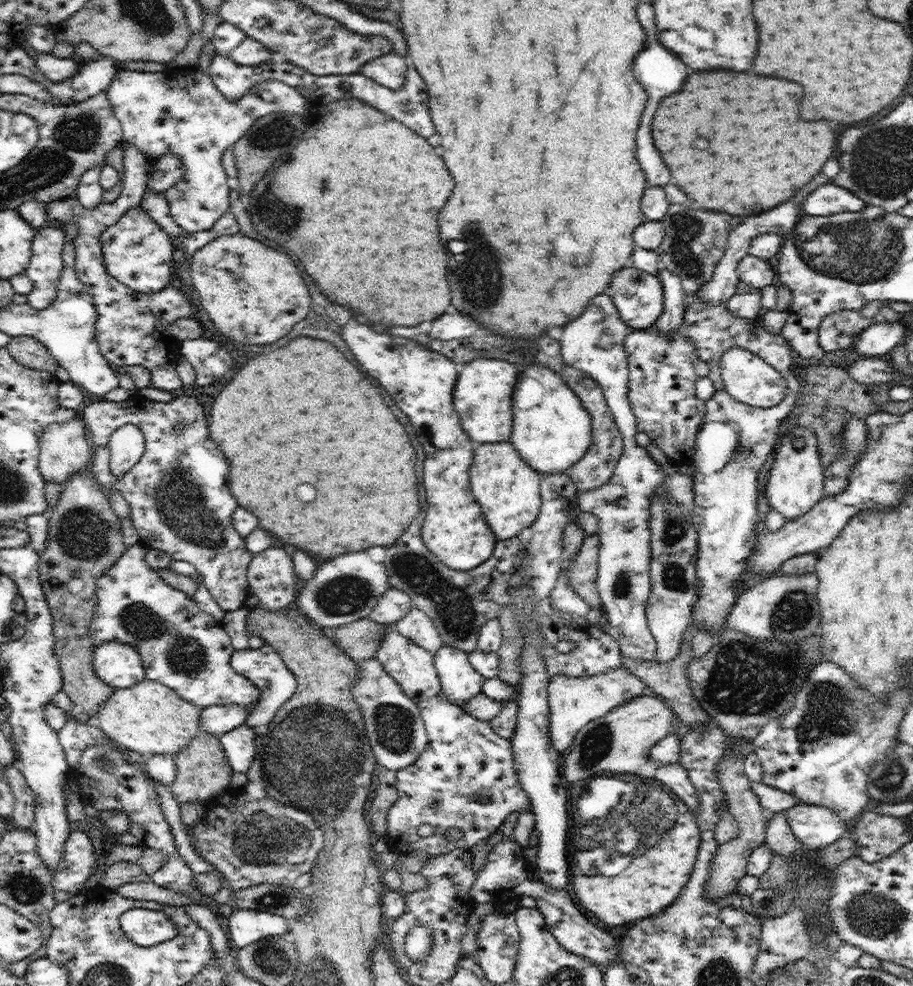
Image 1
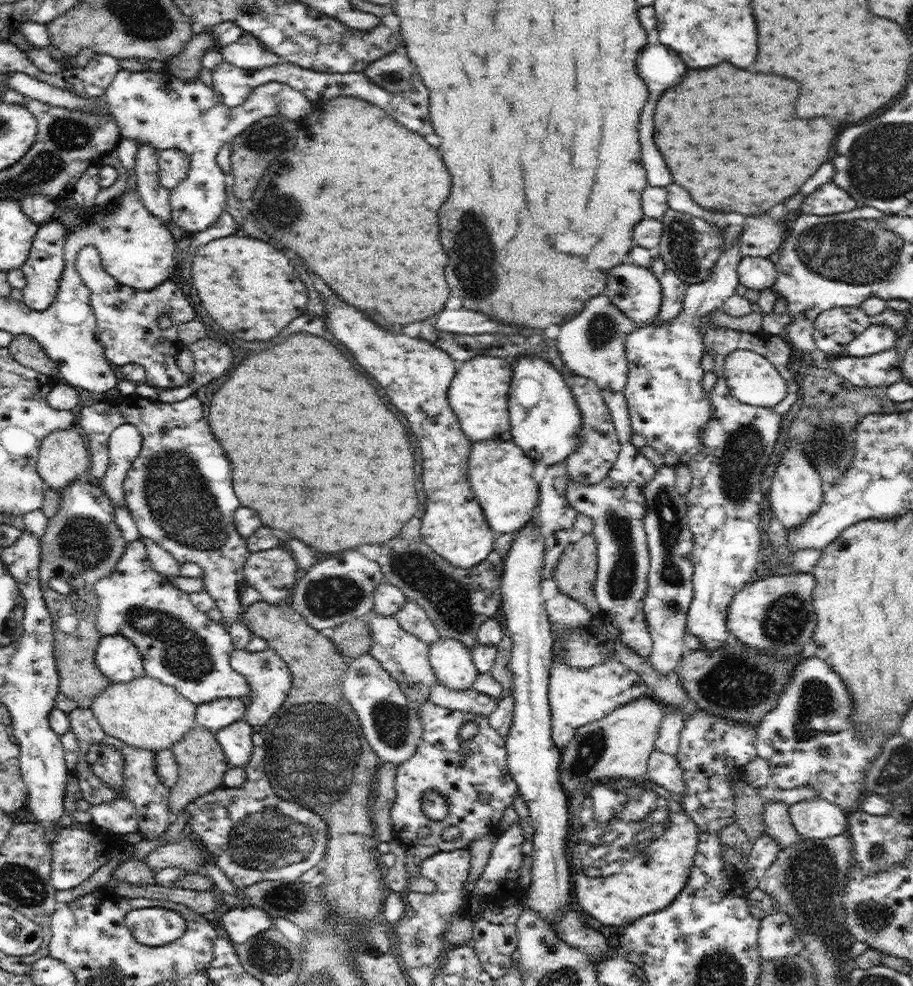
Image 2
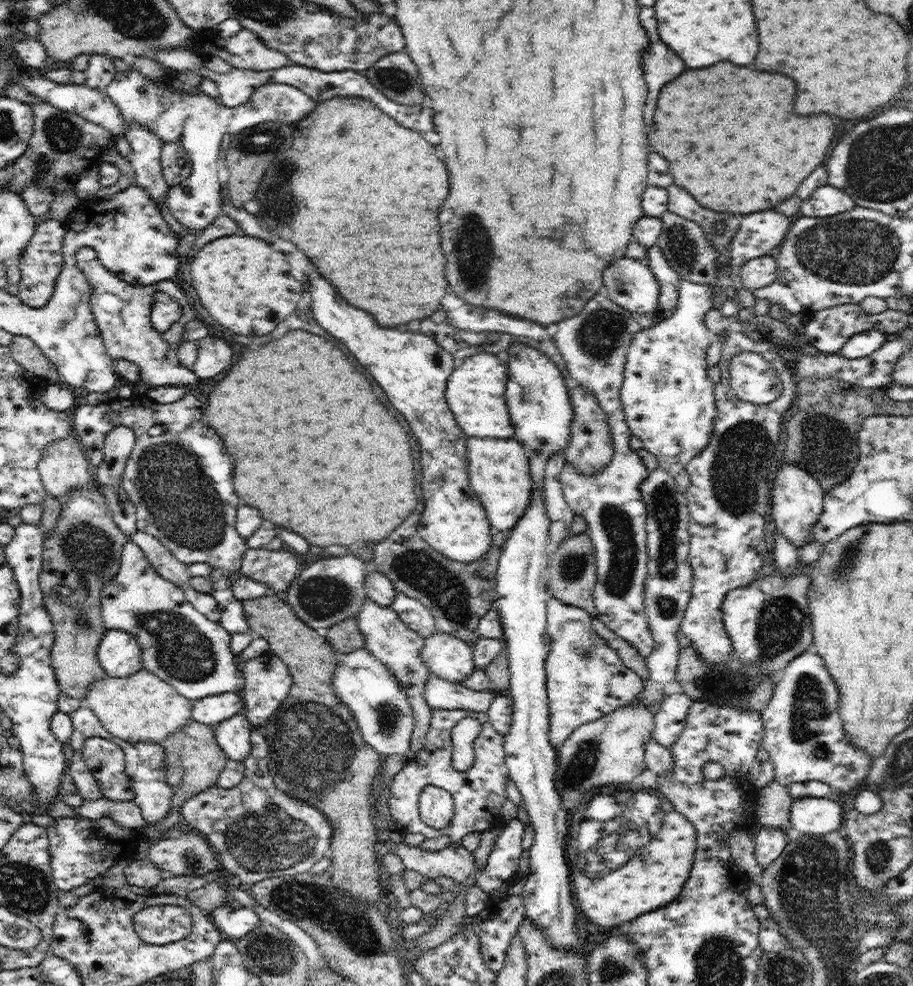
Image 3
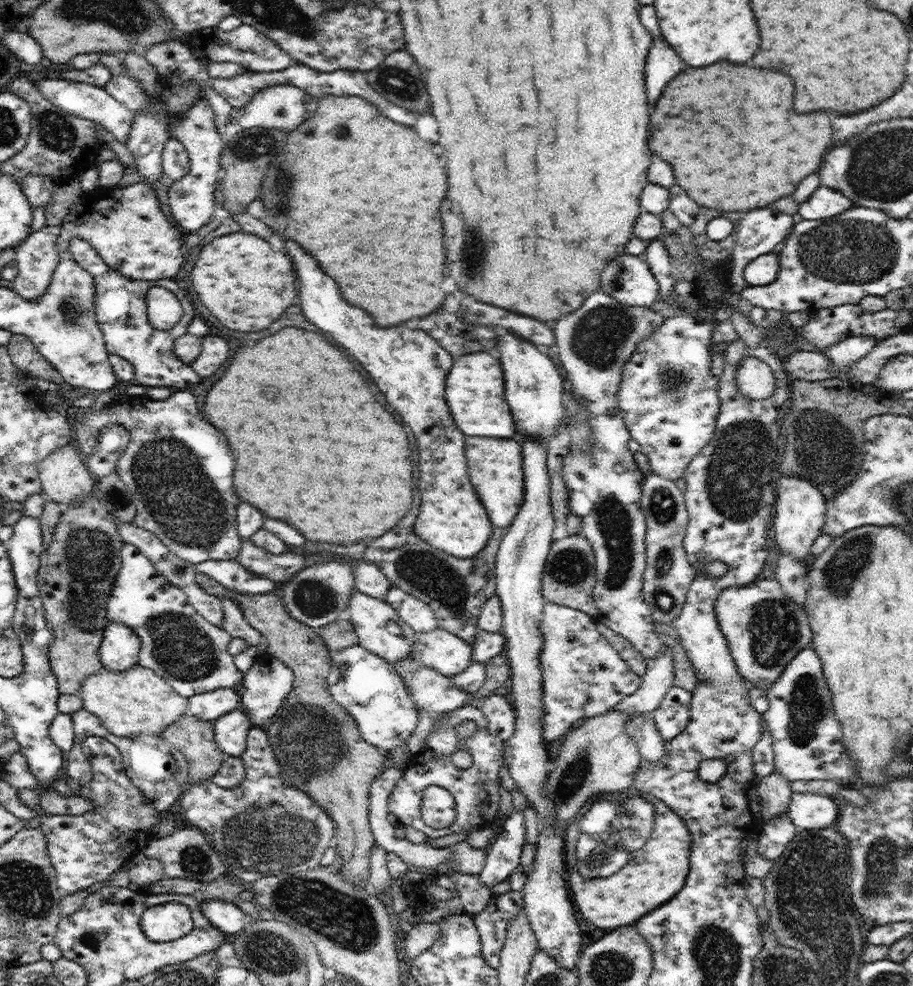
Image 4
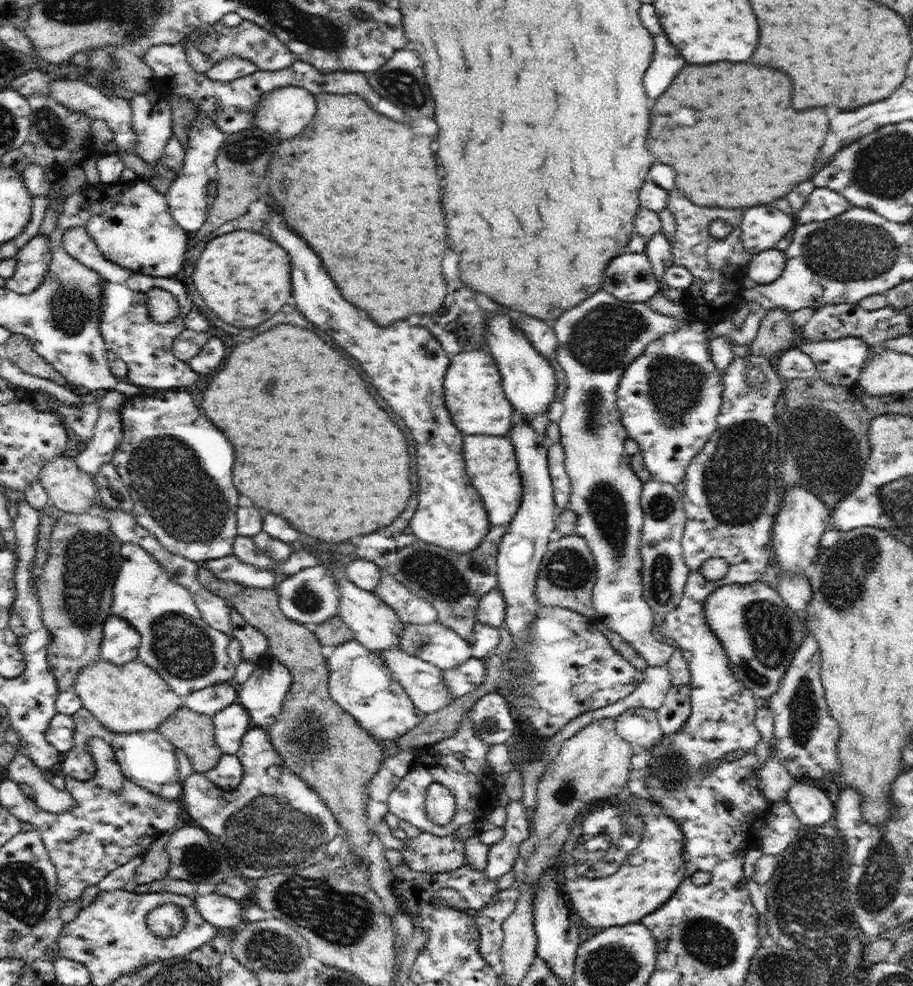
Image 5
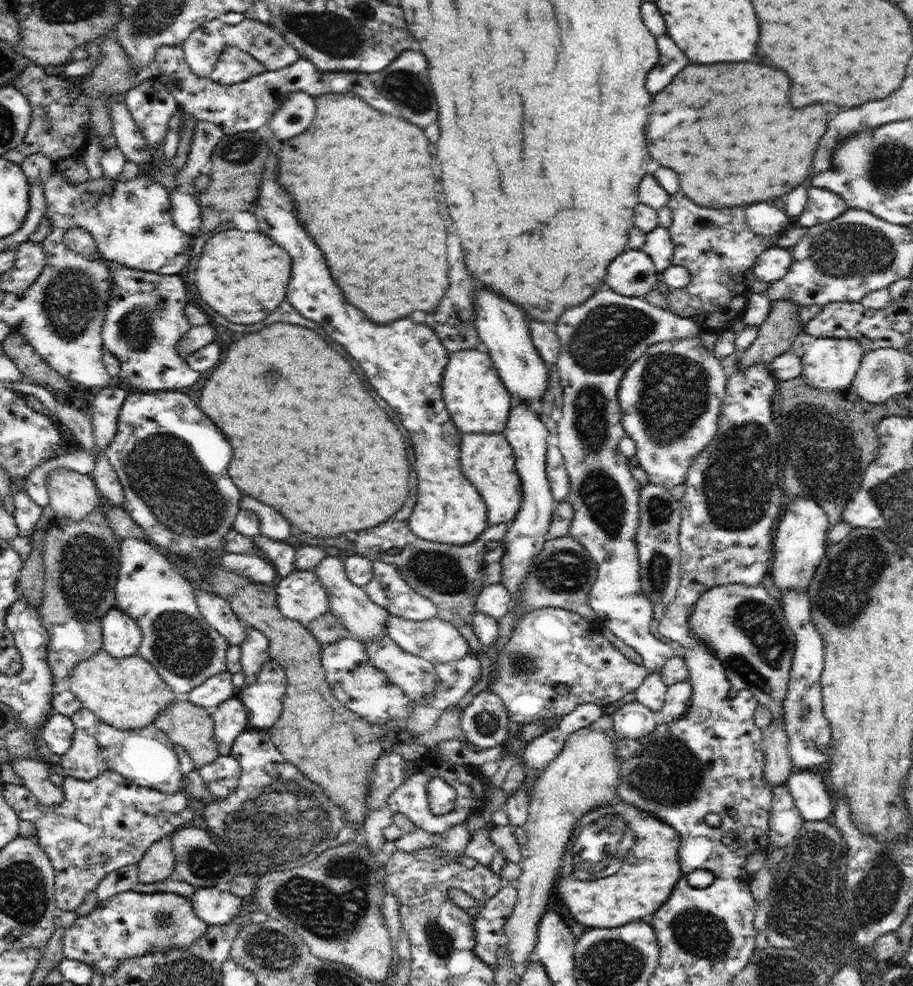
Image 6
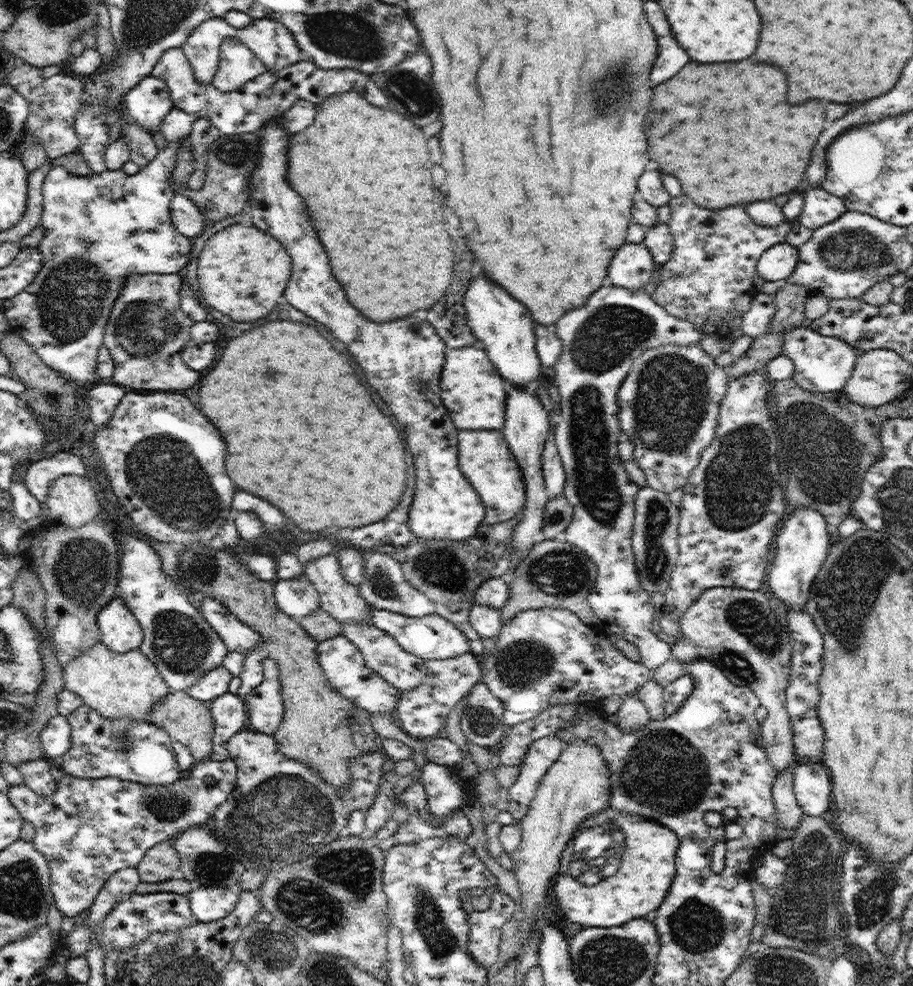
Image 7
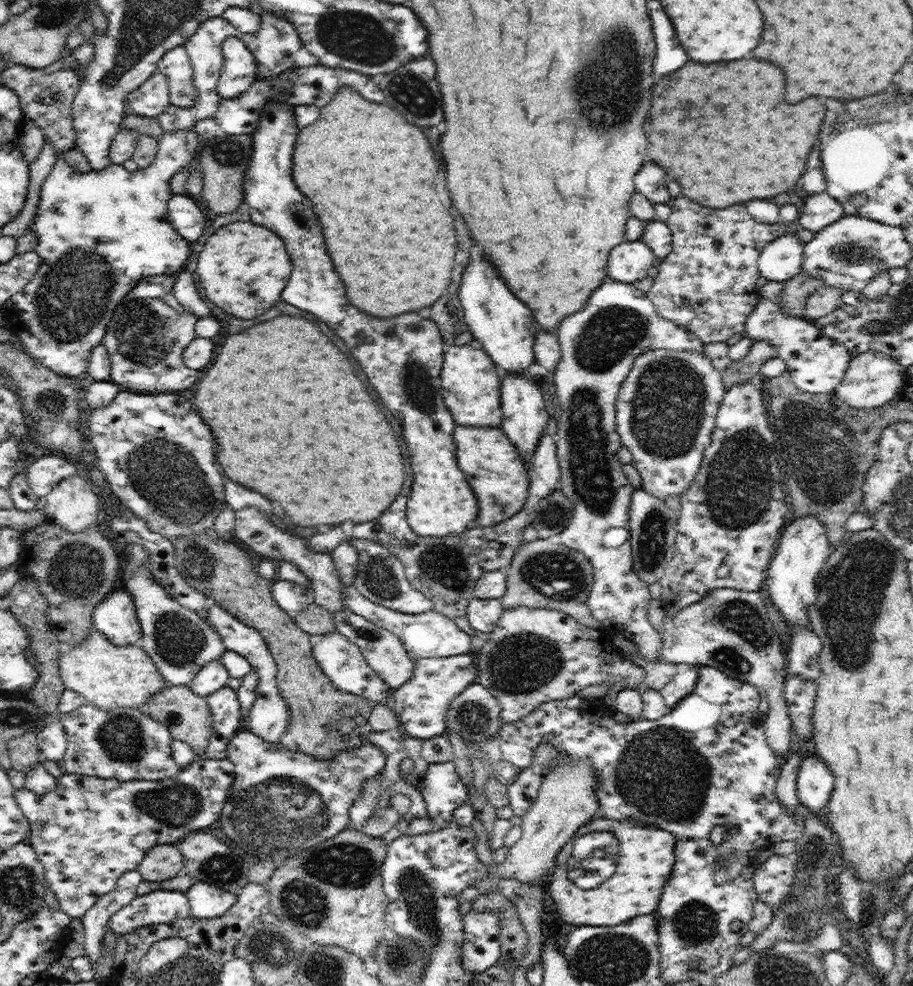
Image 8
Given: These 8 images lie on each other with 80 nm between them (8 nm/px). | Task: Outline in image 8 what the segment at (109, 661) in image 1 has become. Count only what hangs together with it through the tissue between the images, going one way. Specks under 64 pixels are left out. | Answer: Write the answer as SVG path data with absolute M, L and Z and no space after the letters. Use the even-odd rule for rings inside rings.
M122 584L95 606L92 618L95 628L118 647L139 644L143 638L134 599Z

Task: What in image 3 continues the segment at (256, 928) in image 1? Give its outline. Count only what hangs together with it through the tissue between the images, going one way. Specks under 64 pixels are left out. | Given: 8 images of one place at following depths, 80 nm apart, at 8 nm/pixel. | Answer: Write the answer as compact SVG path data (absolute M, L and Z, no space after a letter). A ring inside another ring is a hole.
M230 904L222 905L212 910L210 914L214 917L216 928L236 940L246 937L261 922L252 907L234 909Z

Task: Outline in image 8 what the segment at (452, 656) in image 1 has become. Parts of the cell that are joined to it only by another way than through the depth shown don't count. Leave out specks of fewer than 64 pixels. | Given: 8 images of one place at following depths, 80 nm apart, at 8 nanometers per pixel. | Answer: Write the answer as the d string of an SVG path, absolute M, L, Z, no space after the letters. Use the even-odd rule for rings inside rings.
M343 581L343 595L345 596L346 610L354 612L354 614L363 616L368 622L374 623L376 626L389 630L396 635L408 654L416 655L420 658L433 657L450 657L472 652L471 636L466 634L454 621L450 620L445 614L440 614L434 610L420 614L401 613L378 604L374 604L371 600L364 598L357 591L352 583Z

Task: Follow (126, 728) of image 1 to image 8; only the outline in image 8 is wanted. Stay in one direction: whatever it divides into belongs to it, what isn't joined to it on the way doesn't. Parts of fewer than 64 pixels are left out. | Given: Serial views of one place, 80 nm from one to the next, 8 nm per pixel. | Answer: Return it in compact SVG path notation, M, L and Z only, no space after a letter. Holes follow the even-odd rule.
M96 628L87 634L86 641L59 654L58 670L65 689L78 692L87 704L106 712L114 709L142 709L150 697L164 689L165 684L157 666L140 644L118 647Z

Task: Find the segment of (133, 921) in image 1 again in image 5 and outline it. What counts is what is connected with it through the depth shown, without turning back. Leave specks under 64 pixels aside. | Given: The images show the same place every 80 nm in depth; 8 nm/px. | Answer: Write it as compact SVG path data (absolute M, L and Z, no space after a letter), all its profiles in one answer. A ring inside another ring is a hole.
M175 904L159 906L146 917L146 925L156 936L176 936L186 925L185 912Z

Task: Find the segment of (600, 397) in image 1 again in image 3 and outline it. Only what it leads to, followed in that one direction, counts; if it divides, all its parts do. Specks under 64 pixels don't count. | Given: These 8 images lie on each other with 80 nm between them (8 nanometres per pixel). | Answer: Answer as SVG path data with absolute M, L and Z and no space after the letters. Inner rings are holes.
M578 385L569 390L571 403L574 409L573 424L571 424L570 441L565 448L565 457L580 474L592 474L600 472L610 464L614 454L614 444L610 425L608 424L607 414L600 406L596 395L589 388Z

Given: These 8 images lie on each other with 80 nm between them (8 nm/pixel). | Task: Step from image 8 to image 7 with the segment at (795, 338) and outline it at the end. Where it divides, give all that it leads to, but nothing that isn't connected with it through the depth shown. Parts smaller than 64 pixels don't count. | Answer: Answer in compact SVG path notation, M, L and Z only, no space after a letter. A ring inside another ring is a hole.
M758 291L754 300L752 300L752 306L746 311L741 320L744 335L755 339L757 336L767 334L775 312L774 296ZM807 323L793 326L785 332L782 355L789 356L794 363L795 371L792 378L804 390L818 392L841 391L852 376L859 351L845 340L824 336L814 332Z

